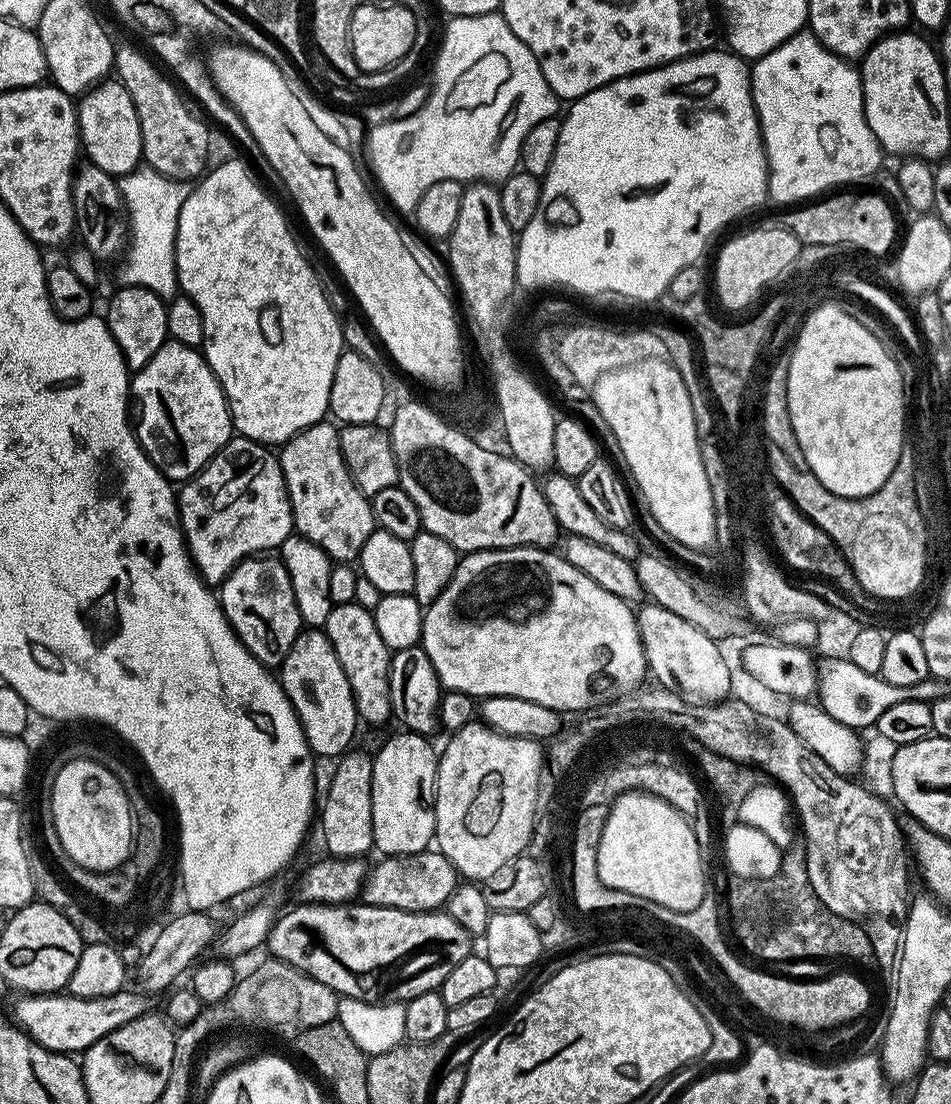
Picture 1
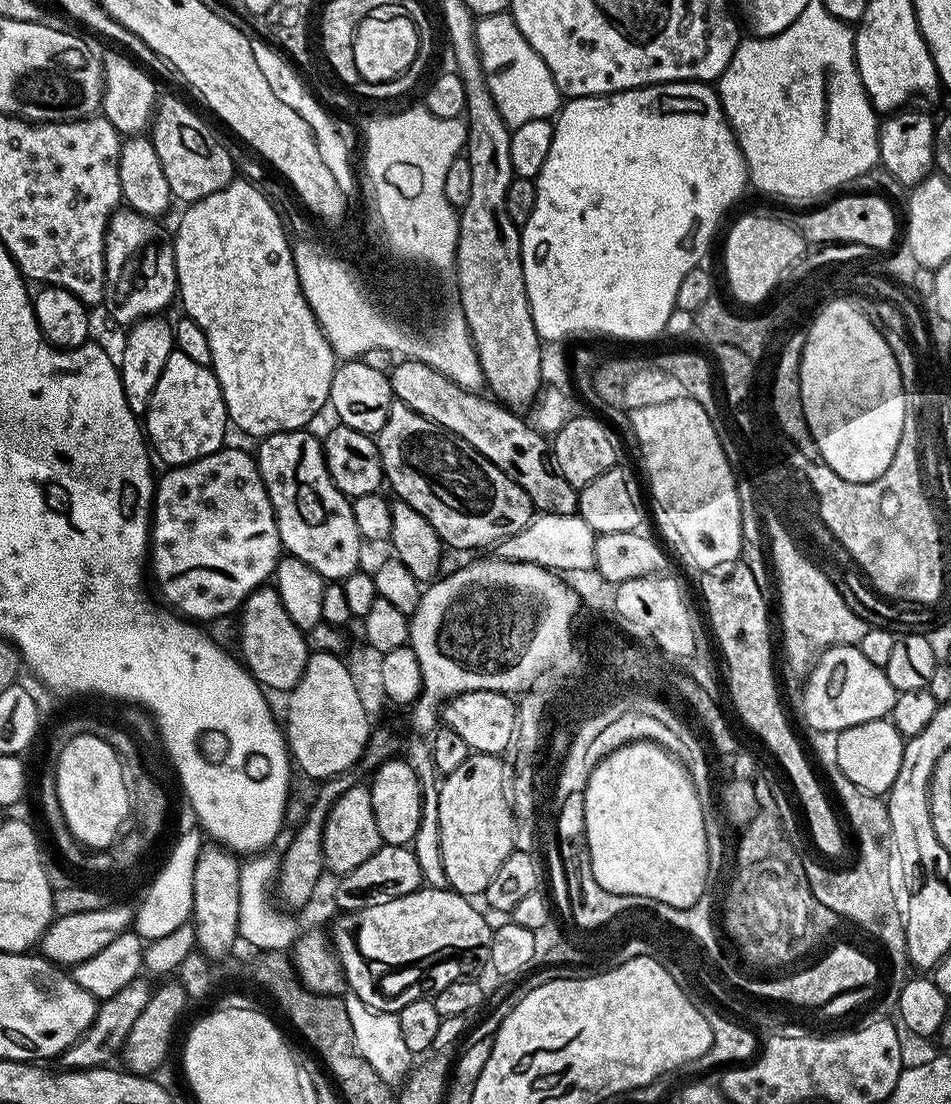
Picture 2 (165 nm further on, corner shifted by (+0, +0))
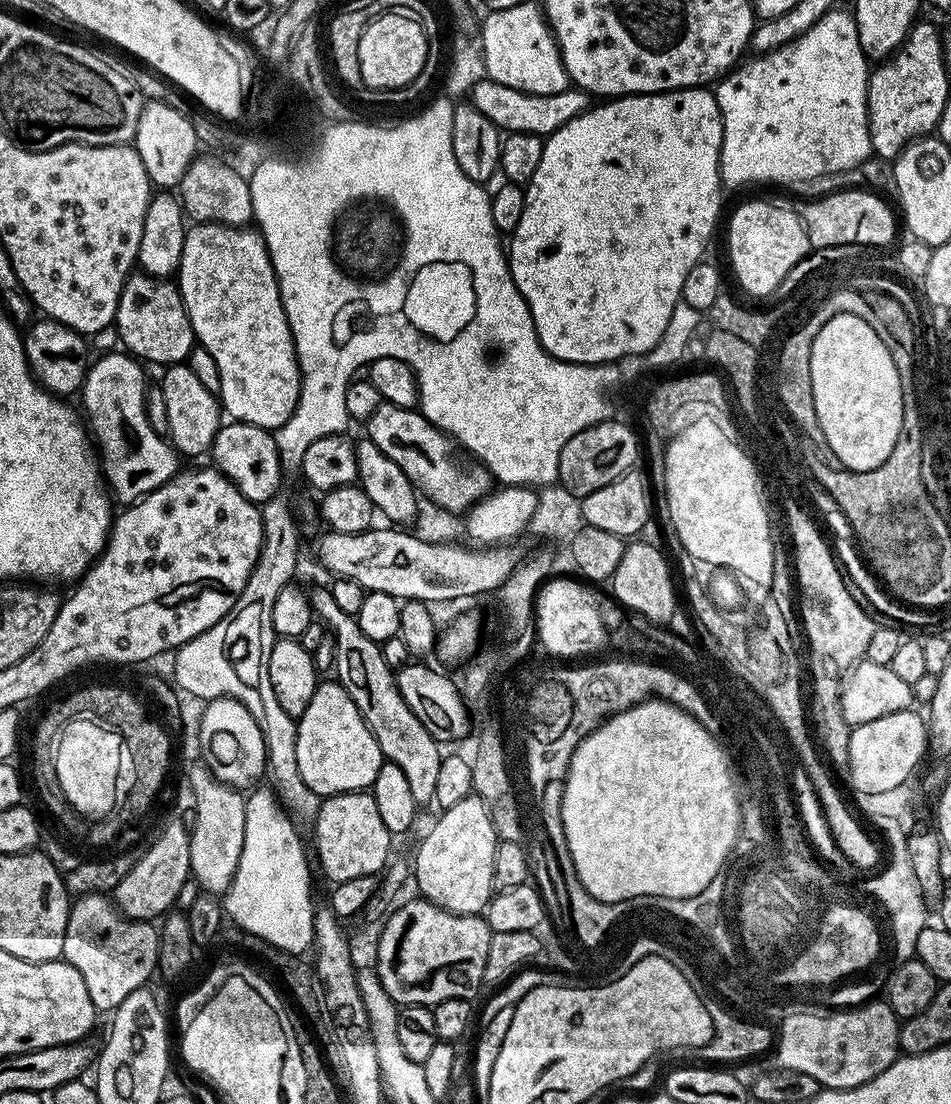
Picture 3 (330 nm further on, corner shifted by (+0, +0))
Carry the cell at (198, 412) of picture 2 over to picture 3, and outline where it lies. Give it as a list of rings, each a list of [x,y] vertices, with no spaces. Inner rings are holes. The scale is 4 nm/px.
[[[187,363],[174,364],[163,369],[164,382],[162,389],[165,396],[166,417],[169,419],[169,432],[167,439],[173,448],[181,457],[184,456],[200,456],[211,449],[217,430],[222,426],[222,405],[218,399],[217,393],[206,390],[206,386],[202,386],[202,382],[198,382],[198,374],[194,374],[194,370],[190,370]]]

